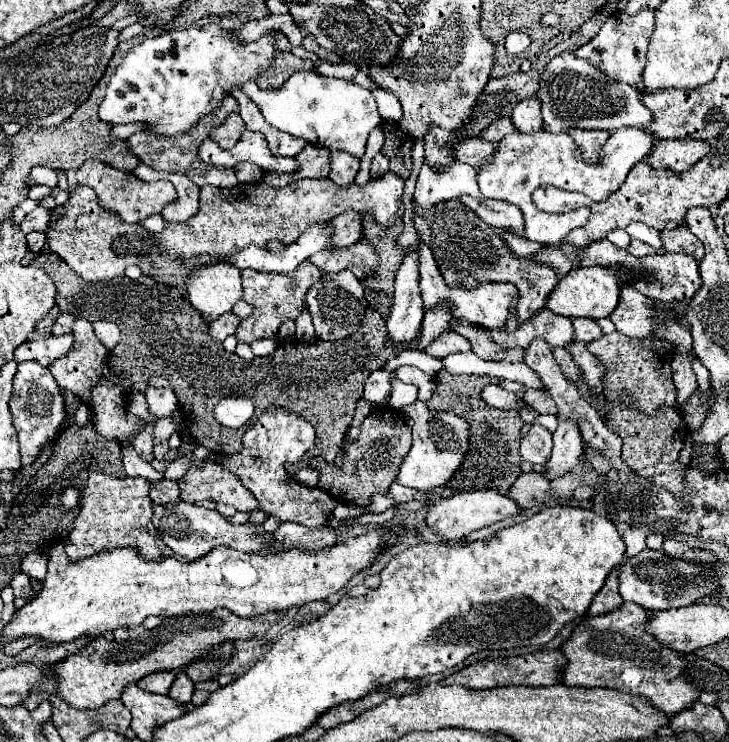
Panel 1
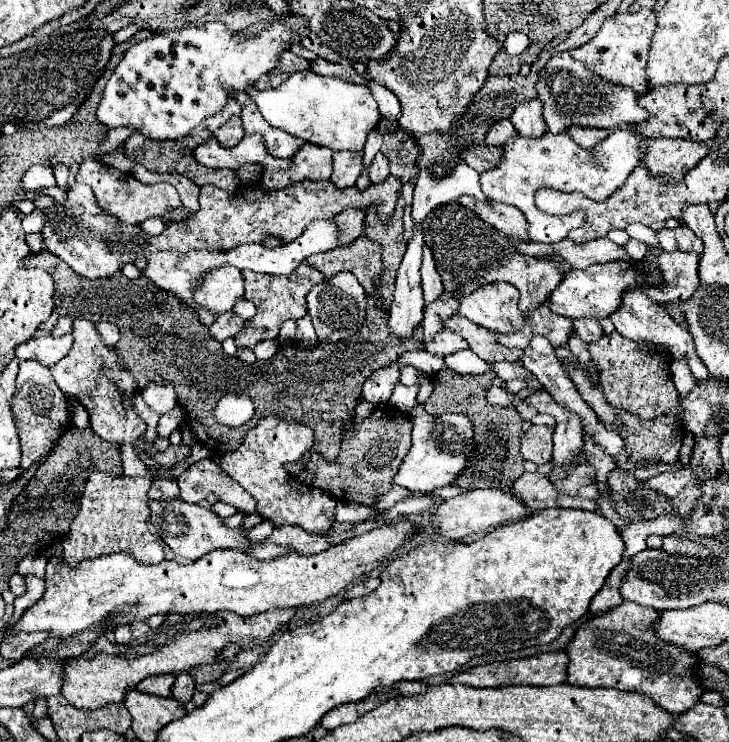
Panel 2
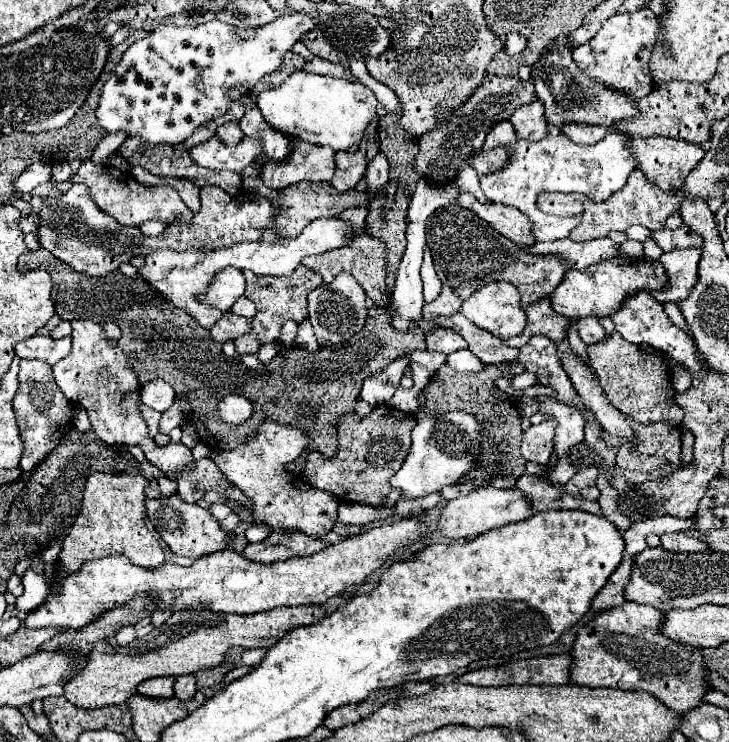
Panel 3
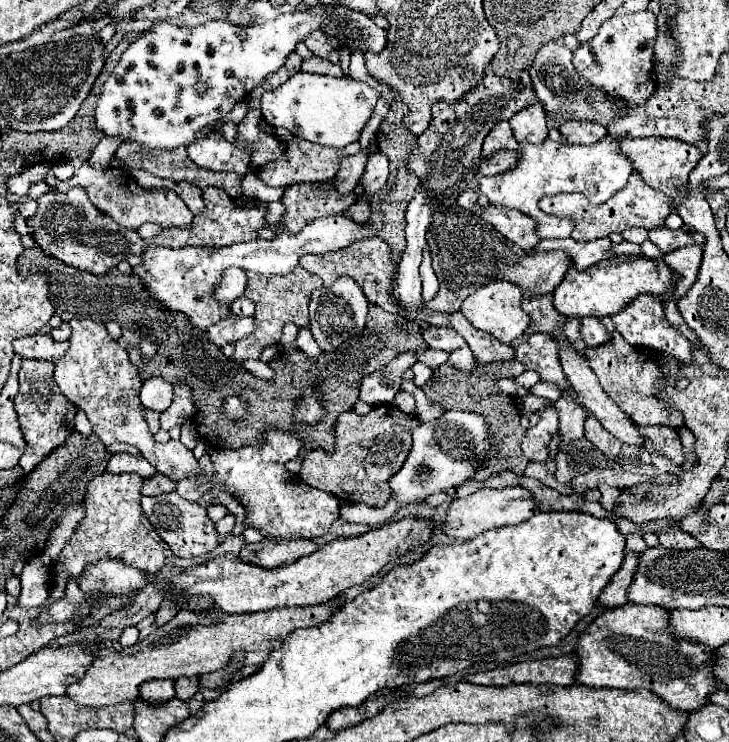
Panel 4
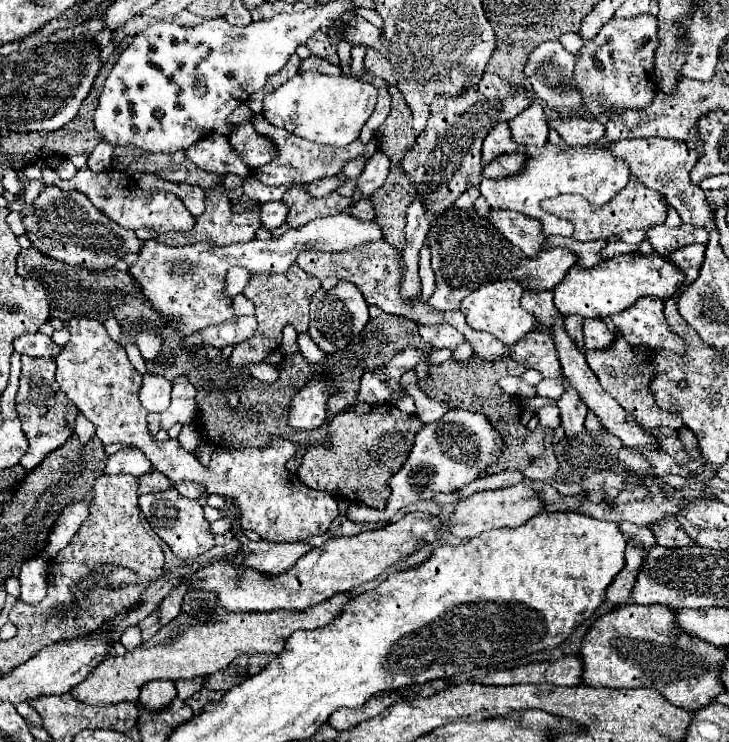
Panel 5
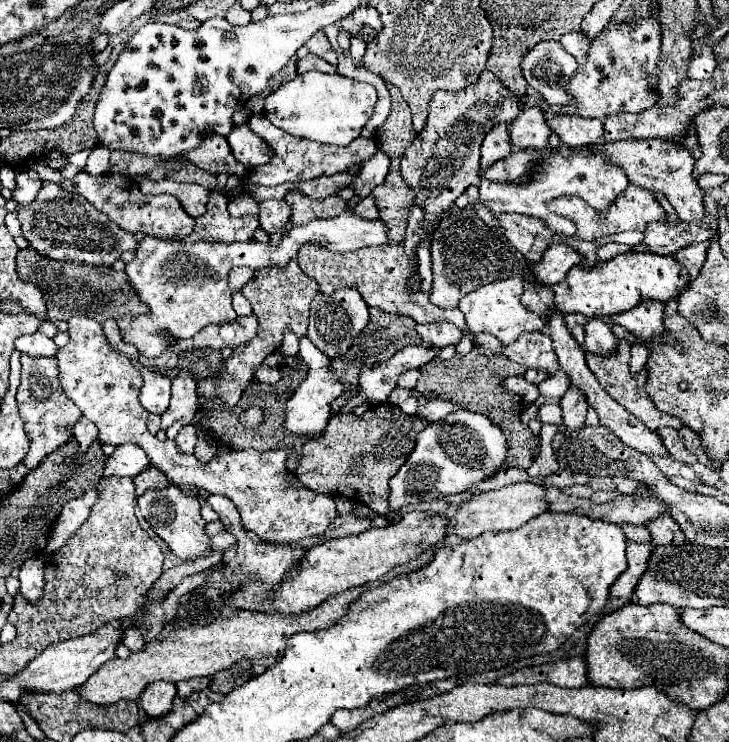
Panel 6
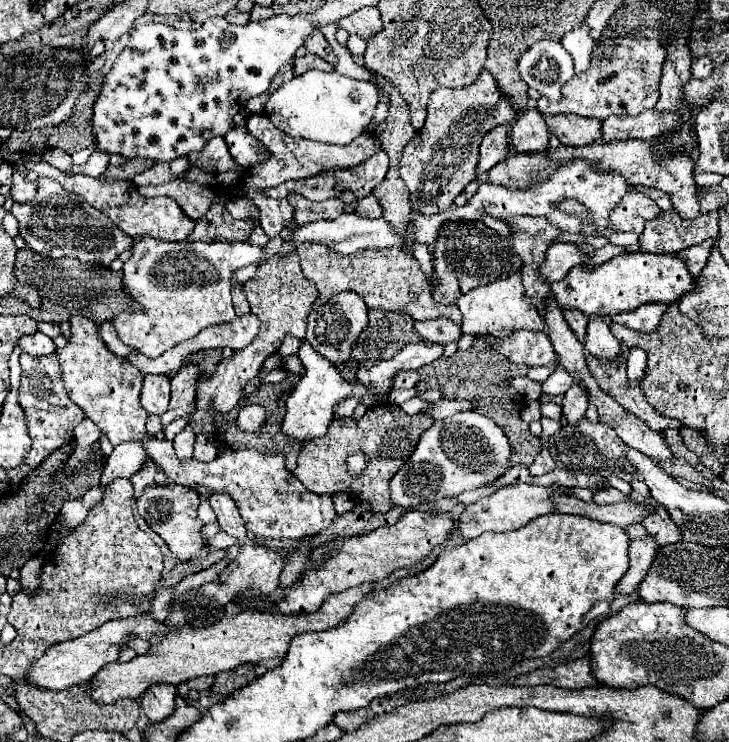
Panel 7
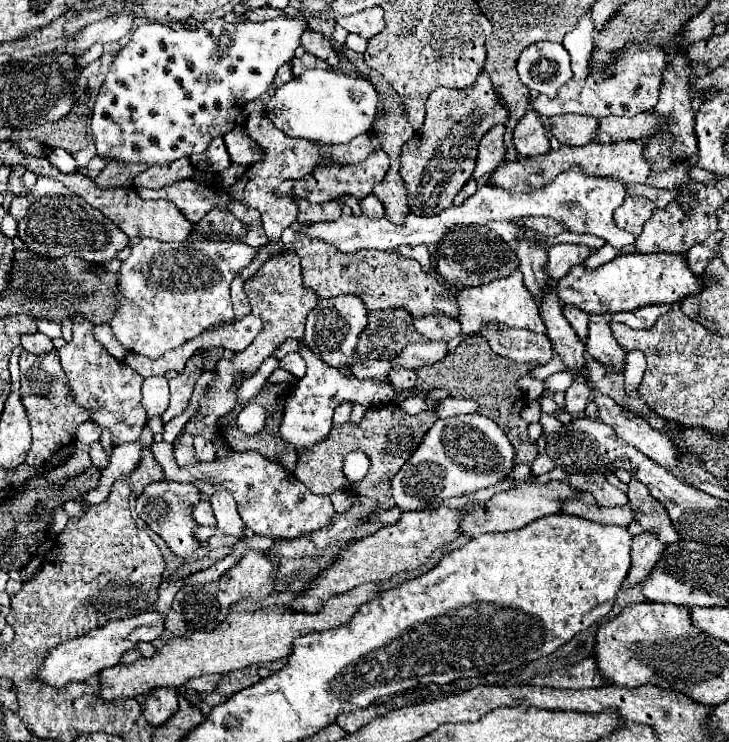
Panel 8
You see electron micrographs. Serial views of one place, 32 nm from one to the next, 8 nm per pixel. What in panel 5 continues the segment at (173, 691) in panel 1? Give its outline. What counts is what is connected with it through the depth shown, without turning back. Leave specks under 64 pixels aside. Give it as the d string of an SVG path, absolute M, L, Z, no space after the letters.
M192 678L192 680L178 680L176 682L176 690L178 690L178 698L180 700L188 700L192 698L194 692L198 692L204 684L204 678Z

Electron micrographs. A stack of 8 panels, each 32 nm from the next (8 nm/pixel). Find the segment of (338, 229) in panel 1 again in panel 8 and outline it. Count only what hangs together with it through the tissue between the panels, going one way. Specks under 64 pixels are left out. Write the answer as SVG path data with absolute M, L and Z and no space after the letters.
M374 194L360 200L360 210L368 218L382 218L384 216L384 206L380 204L380 200L376 200Z

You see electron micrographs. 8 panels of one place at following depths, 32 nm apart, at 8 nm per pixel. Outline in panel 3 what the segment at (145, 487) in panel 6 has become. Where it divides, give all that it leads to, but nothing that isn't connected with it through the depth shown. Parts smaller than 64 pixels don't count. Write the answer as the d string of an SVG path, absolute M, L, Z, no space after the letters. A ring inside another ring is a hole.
M154 478L150 480L148 488L146 488L146 496L148 498L162 498L162 496L170 496L170 494L176 494L176 480L168 480L168 478ZM152 492L158 492L158 494L152 494Z

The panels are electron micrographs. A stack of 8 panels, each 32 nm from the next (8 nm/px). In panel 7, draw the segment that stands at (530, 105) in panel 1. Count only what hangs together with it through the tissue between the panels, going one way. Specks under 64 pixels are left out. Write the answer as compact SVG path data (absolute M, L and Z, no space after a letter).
M536 108L524 110L512 124L510 142L518 152L544 152L548 150L550 132L546 128L544 116Z

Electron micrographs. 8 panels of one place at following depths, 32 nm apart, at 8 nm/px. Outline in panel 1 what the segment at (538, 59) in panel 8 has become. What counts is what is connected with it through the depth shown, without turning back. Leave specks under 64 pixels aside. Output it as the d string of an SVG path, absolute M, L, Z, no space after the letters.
M560 54L550 60L540 76L540 90L536 94L542 102L542 116L546 130L560 134L570 128L584 130L608 130L616 132L620 128L644 128L652 124L654 116L642 102L642 92L628 84L608 80L600 68L592 68L588 60L574 54Z

